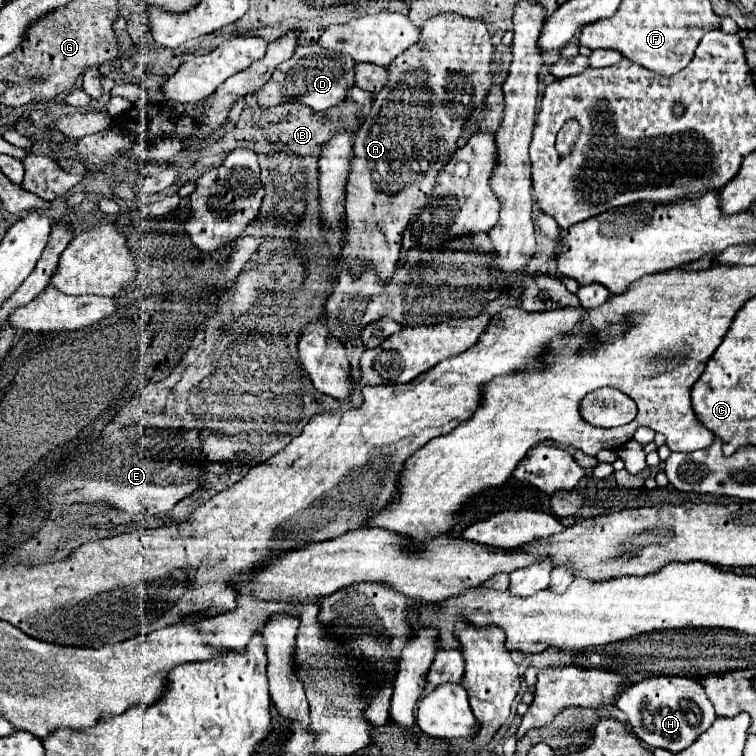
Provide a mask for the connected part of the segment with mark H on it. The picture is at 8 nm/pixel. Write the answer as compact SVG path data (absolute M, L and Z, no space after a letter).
M653 676L627 688L617 708L629 716L631 730L649 748L663 748L673 754L689 748L715 720L715 708L707 698L703 686L693 678L681 676Z

